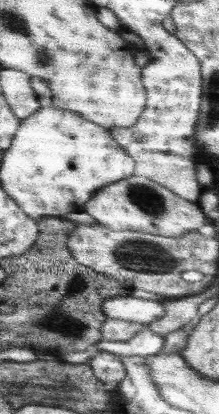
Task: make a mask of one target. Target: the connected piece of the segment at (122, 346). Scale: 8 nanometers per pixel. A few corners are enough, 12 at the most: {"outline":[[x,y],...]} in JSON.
{"outline":[[143,327],[130,340],[99,339],[97,350],[115,355],[155,355],[164,336]]}

